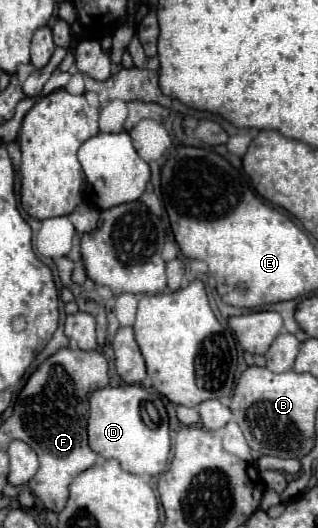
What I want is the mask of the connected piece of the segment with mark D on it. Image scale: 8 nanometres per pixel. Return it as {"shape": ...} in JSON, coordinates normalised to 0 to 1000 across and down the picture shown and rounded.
{"shape":[[[443,729],[324,733],[280,752],[280,847],[336,866],[368,869],[393,892],[418,900],[500,900],[525,888],[538,828],[531,790],[506,756],[487,756]]]}

